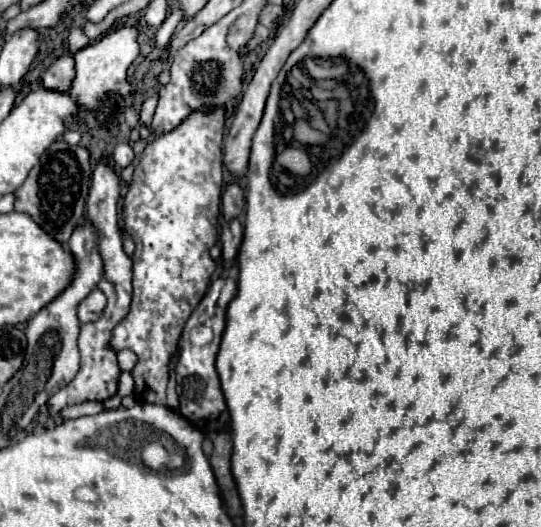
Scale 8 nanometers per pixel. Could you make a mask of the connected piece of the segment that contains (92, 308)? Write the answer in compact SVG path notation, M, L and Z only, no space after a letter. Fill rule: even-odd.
M92 290L80 304L78 304L78 320L84 324L84 322L92 322L96 318L100 318L102 310L106 306L106 298L100 290Z

